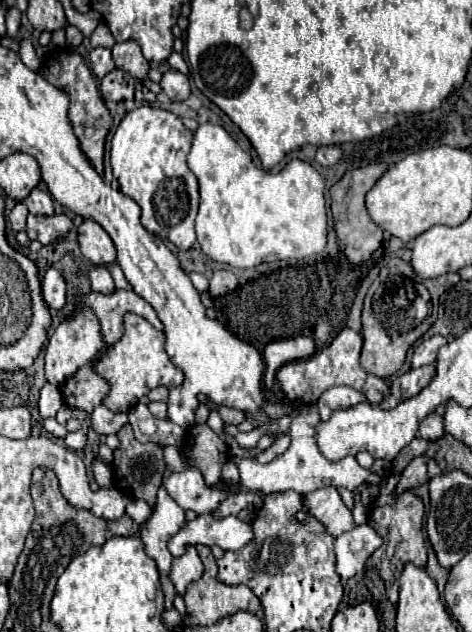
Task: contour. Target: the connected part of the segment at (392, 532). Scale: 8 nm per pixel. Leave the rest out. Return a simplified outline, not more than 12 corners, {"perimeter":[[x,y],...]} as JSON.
{"perimeter":[[398,475],[383,479],[368,524],[382,535],[372,553],[388,599],[398,603],[406,563],[426,565],[424,505]]}

